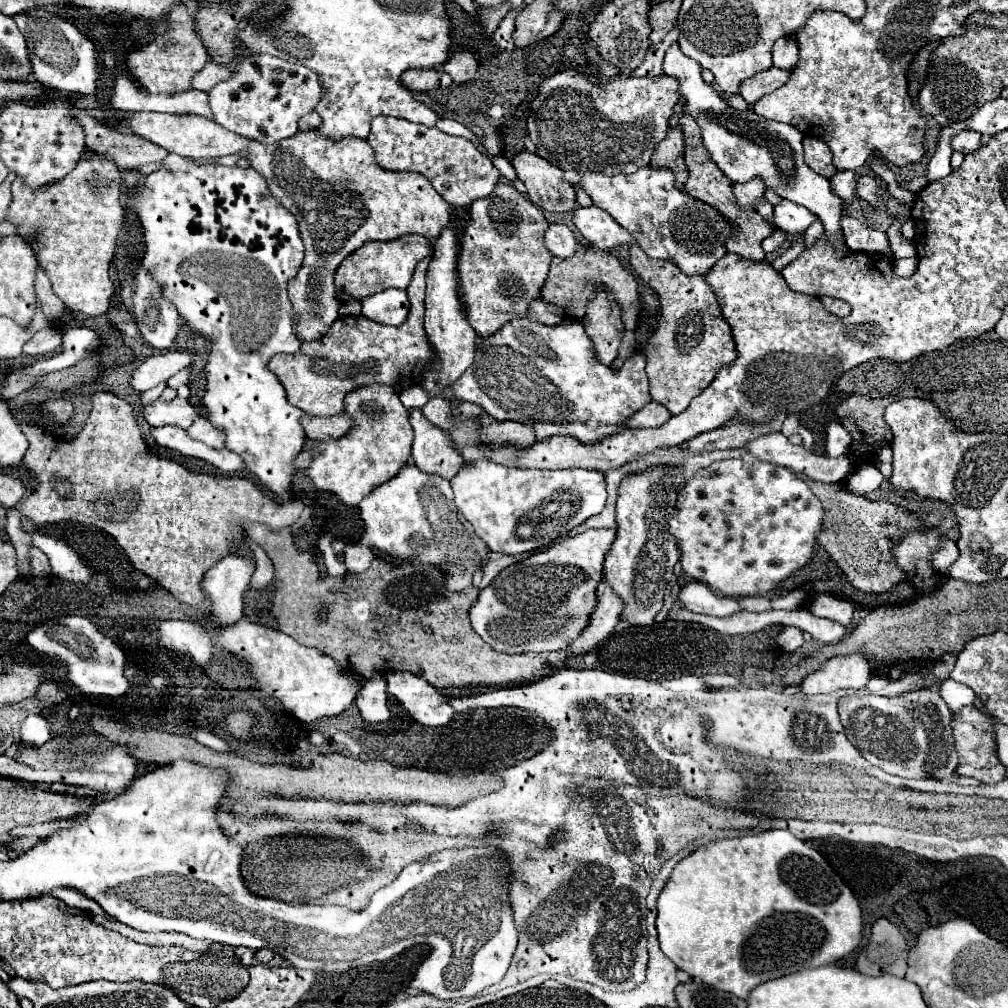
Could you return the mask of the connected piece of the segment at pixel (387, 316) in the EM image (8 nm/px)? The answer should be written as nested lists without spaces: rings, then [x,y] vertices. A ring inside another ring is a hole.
[[[396,288],[368,296],[362,302],[362,314],[366,318],[388,326],[400,326],[406,320],[408,310],[410,304],[406,290],[396,290]]]

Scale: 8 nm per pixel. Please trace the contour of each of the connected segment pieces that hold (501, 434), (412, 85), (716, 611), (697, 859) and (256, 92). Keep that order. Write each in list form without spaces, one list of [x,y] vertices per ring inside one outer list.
[[[490,422],[482,426],[484,442],[520,442],[520,446],[528,446],[528,442],[536,442],[536,434],[532,426],[518,422]]]
[[[408,70],[400,76],[400,84],[414,92],[428,92],[440,86],[440,74],[436,70]]]
[[[696,580],[686,582],[680,588],[680,594],[676,600],[682,608],[686,608],[688,612],[694,612],[694,614],[708,614],[708,616],[726,618],[726,616],[732,616],[734,612],[740,610],[740,606],[736,606],[734,598],[718,596],[706,584],[700,584]]]
[[[766,830],[760,834],[746,834],[746,836],[736,836],[736,838],[724,838],[716,842],[708,842],[700,848],[696,848],[690,856],[682,858],[666,886],[662,888],[658,896],[658,918],[656,918],[656,928],[658,928],[658,942],[662,952],[684,972],[688,972],[692,978],[702,980],[704,984],[714,986],[716,990],[736,994],[738,998],[748,998],[748,992],[756,988],[758,984],[766,980],[774,980],[778,976],[786,976],[804,968],[816,968],[816,966],[826,966],[826,964],[836,964],[838,960],[846,958],[862,938],[862,910],[858,906],[858,900],[854,898],[852,890],[842,882],[842,878],[828,866],[828,862],[804,840],[798,840],[792,836],[788,830]]]
[[[252,54],[232,68],[232,76],[218,82],[208,92],[208,106],[214,120],[244,138],[274,144],[298,132],[302,116],[316,110],[324,90],[316,72],[298,62],[288,62],[270,54]]]

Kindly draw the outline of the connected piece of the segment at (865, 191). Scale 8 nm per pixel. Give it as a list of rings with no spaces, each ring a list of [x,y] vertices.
[[[860,176],[858,186],[856,186],[856,194],[866,200],[870,206],[878,204],[878,182],[872,176]]]

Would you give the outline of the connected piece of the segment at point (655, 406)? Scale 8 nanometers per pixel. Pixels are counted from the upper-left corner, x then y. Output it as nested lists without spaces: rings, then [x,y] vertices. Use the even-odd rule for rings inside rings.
[[[652,400],[648,406],[644,406],[644,410],[638,410],[638,414],[632,414],[632,418],[628,418],[622,426],[624,428],[658,428],[668,418],[670,418],[670,412],[662,404]]]

